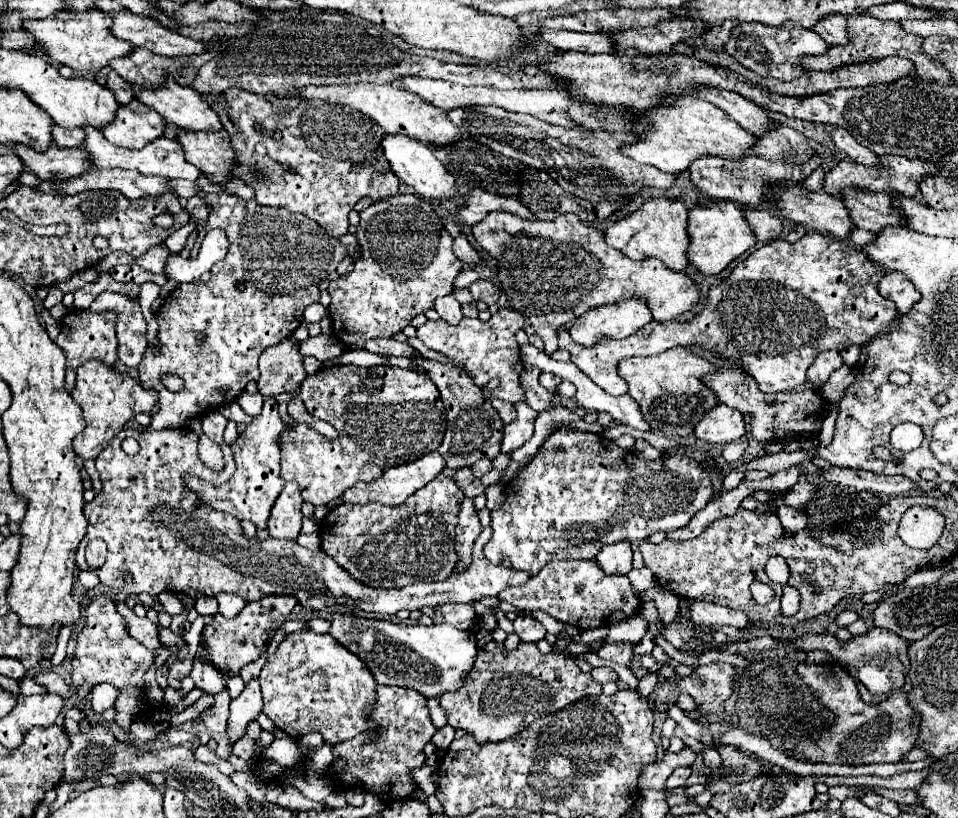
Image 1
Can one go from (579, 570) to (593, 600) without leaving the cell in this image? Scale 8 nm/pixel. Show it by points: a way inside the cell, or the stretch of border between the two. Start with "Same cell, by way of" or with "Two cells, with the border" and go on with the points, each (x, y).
Same cell, by way of (592, 600)

